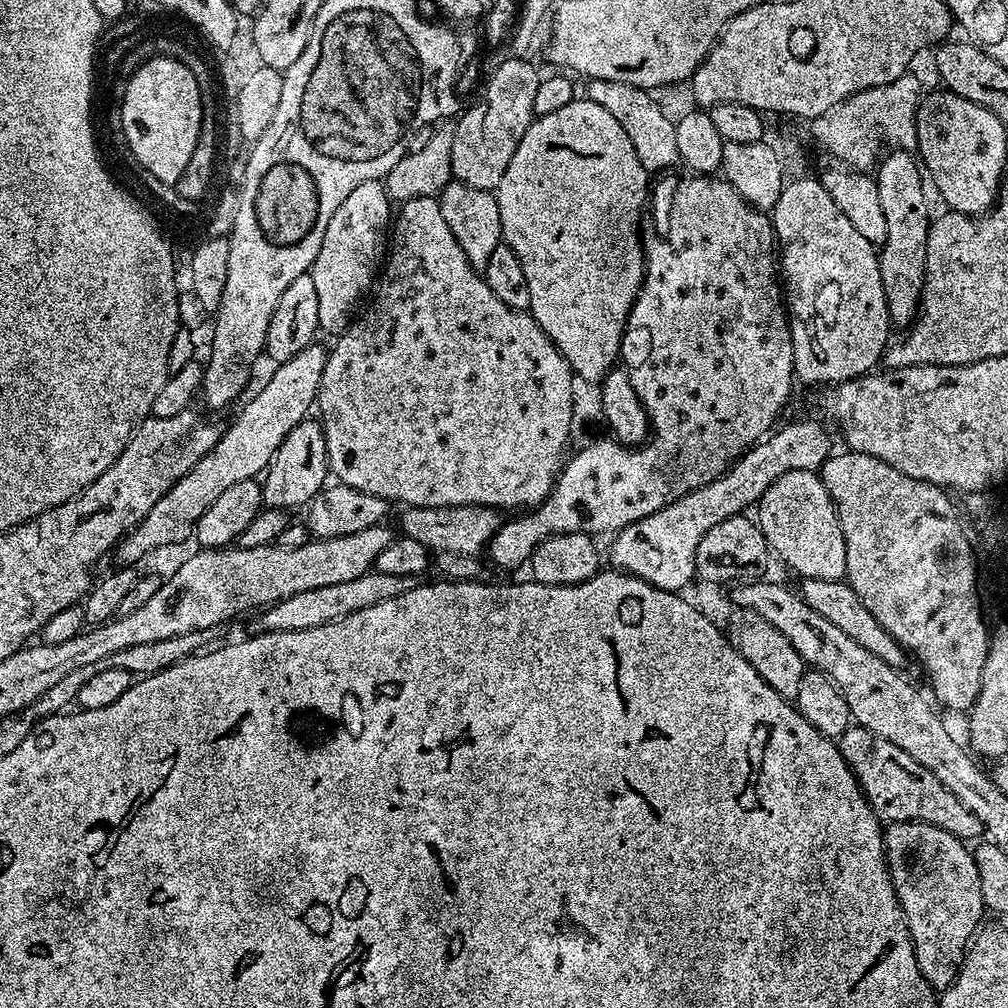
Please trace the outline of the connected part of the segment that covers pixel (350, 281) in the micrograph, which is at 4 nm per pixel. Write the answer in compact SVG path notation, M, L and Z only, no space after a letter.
M371 180L356 186L330 218L318 257L310 269L317 287L319 329L323 333L341 334L357 311L355 305L373 287L386 246L386 229L392 218L390 206L387 187L379 180Z

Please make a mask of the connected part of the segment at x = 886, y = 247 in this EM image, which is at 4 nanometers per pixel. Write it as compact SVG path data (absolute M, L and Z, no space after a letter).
M892 150L887 154L889 156L885 155L874 168L878 203L882 206L882 214L886 216L886 238L878 248L882 290L886 298L889 321L893 325L908 326L920 311L920 295L924 289L926 238L930 223L928 200L924 197L926 180L917 157L911 151Z

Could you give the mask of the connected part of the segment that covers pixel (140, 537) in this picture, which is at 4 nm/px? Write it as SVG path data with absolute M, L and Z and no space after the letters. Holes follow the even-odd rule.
M320 342L307 344L294 358L275 365L271 370L272 377L257 390L256 396L249 395L243 401L244 409L232 420L229 428L225 427L220 434L220 441L188 473L150 510L135 528L114 548L116 564L120 566L136 566L147 552L155 548L168 548L171 544L180 544L193 535L196 520L206 514L208 507L230 486L237 482L256 480L267 469L274 458L278 446L313 411L320 395L320 379L322 370L328 361L326 348ZM249 399L249 400L248 400ZM248 400L248 401L247 401Z

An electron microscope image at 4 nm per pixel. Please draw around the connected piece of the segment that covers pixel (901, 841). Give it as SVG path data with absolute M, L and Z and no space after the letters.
M917 820L889 823L883 833L883 855L888 865L888 876L896 891L904 923L908 925L908 936L912 939L918 970L934 990L949 988L958 974L960 963L964 961L964 953L968 951L972 937L976 935L976 929L982 923L980 915L986 912L982 902L982 882L978 882L976 857L969 845L954 834Z

